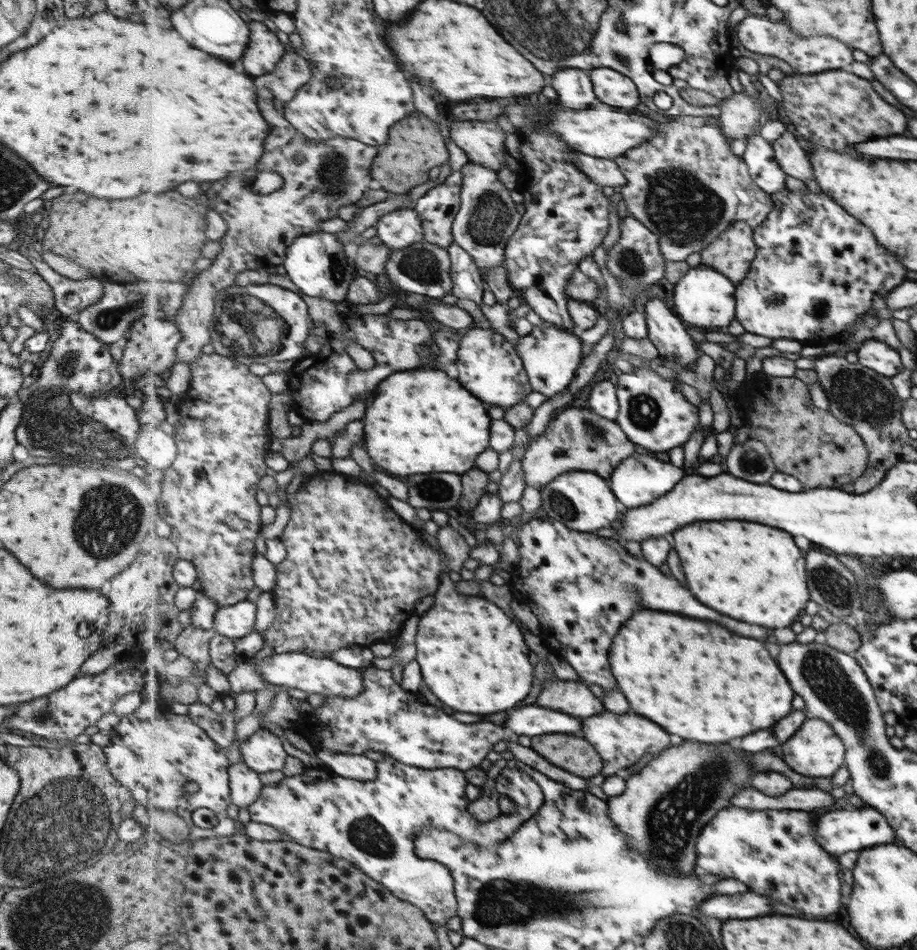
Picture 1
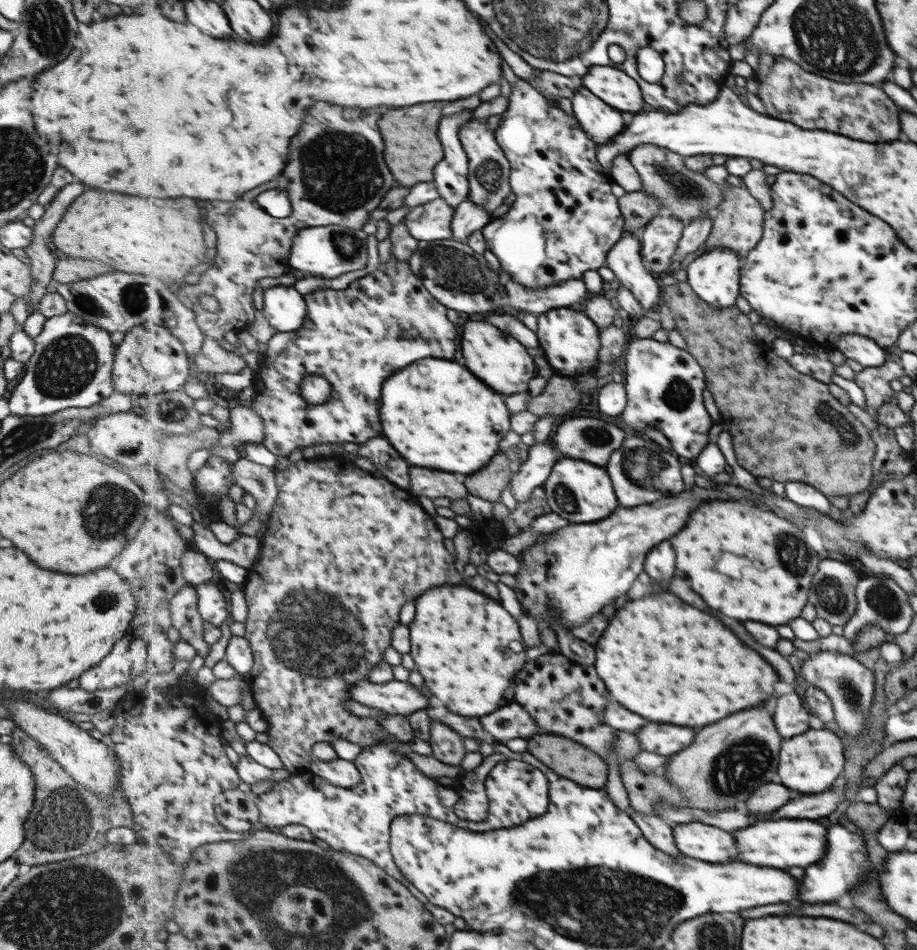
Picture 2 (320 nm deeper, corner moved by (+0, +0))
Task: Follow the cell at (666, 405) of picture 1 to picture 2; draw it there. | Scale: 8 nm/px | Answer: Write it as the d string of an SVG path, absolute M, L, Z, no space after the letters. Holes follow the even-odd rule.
M634 338L633 340L630 340L624 358L626 359L626 369L624 371L625 376L623 378L623 383L625 384L628 392L628 405L621 418L623 418L627 424L631 424L633 428L637 428L637 430L649 428L651 430L660 431L671 442L671 450L679 452L683 458L691 458L691 460L695 460L695 458L706 449L706 446L711 444L711 440L709 439L709 430L713 428L714 423L711 416L709 416L709 412L707 412L707 408L705 408L705 396L703 396L703 394L705 394L705 388L707 387L705 386L705 374L703 374L702 365L698 363L696 357L693 356L686 348L681 349L680 342L673 339L666 342L658 342L657 340L653 340L653 338Z

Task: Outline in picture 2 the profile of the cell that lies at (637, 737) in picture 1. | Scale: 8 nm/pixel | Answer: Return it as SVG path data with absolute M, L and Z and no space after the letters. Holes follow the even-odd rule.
M651 722L636 736L640 741L641 750L671 757L691 746L695 740L695 734L697 732L693 728Z

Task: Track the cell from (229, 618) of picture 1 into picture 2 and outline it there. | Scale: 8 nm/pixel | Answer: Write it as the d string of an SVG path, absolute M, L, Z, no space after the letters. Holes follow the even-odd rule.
M206 582L195 586L199 595L199 612L205 621L218 627L228 625L230 604L223 582Z

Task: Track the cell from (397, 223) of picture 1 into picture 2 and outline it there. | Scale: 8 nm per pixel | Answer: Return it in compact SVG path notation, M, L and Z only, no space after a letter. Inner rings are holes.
M439 197L413 208L403 223L420 241L449 240L454 238L452 223L455 211L444 198Z

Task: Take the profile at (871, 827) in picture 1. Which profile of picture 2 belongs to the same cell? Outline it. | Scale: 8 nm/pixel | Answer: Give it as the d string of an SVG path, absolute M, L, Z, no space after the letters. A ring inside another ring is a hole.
M815 819L761 820L733 833L738 840L738 860L755 866L776 869L800 866L806 869L826 854L826 828Z

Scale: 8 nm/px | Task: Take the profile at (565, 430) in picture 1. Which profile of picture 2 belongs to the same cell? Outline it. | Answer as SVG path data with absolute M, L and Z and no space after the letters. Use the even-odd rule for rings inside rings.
M571 416L559 425L553 444L559 447L560 455L591 461L593 464L609 462L611 454L625 443L625 430L587 416Z

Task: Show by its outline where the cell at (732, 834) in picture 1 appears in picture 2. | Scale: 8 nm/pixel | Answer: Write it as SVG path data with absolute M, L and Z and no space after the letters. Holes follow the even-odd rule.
M703 822L681 823L673 829L682 854L712 863L738 860L738 840L733 832Z

